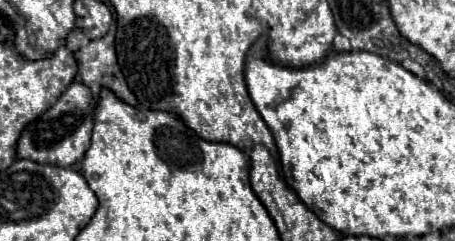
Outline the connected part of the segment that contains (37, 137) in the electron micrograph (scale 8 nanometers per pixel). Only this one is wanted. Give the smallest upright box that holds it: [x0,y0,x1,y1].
[16,83,94,167]

